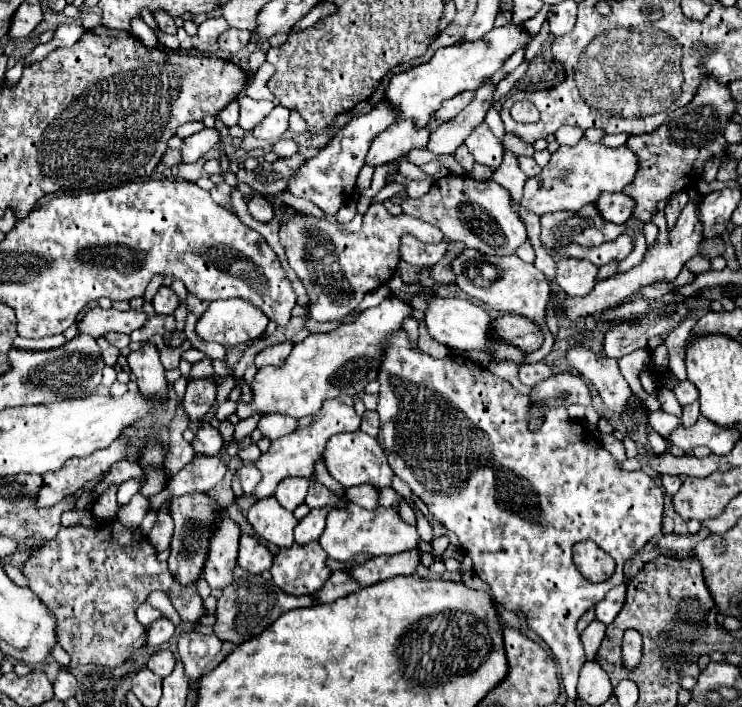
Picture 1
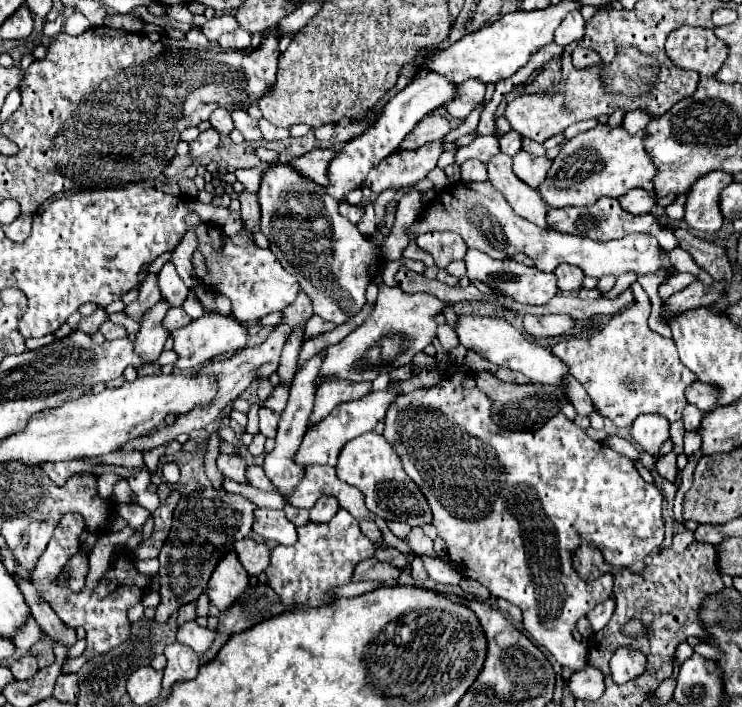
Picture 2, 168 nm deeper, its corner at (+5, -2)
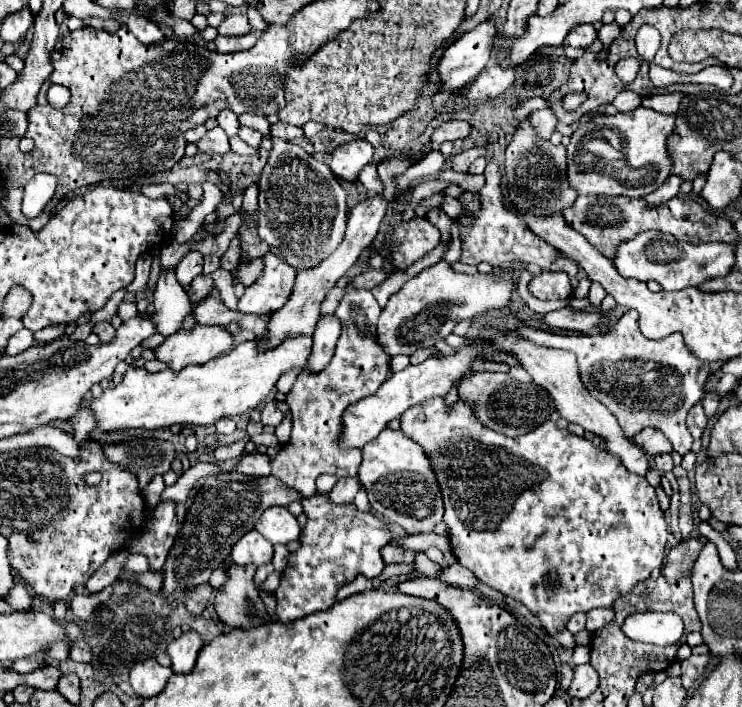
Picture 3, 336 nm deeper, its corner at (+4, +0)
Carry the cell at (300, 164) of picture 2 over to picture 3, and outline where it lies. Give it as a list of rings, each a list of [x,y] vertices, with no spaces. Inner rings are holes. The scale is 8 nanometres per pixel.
[[[365,140],[339,144],[329,152],[327,166],[337,178],[347,182],[357,182],[357,174],[363,170],[365,164],[371,162],[371,154],[373,154],[373,146]]]

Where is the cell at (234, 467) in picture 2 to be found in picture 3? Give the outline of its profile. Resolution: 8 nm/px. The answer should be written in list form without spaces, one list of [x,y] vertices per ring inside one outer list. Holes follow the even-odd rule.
[[[243,454],[237,460],[235,470],[241,472],[241,474],[247,474],[247,476],[253,476],[253,478],[267,476],[271,472],[269,456],[267,454]]]

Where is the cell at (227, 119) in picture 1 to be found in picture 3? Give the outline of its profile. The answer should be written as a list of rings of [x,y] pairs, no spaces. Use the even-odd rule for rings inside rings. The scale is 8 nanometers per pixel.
[[[221,110],[219,116],[217,116],[217,122],[219,122],[219,126],[221,126],[229,136],[237,136],[239,120],[237,120],[237,116],[235,116],[231,110]]]

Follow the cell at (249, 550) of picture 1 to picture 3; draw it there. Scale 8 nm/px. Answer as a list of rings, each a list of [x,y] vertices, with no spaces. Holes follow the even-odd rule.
[[[257,530],[247,532],[231,550],[231,558],[239,566],[263,566],[273,558],[273,544],[267,542]]]

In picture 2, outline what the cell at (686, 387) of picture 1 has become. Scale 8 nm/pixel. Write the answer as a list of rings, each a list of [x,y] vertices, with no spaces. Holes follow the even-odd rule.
[[[698,380],[686,388],[686,400],[702,412],[710,412],[710,408],[718,406],[716,396],[718,396],[718,388],[710,388],[710,384],[702,384]]]

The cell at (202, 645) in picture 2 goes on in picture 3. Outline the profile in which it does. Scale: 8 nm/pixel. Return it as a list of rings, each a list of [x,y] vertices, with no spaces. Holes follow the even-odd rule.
[[[209,584],[199,586],[199,590],[193,590],[193,592],[187,596],[187,602],[185,602],[189,614],[201,616],[201,612],[205,610],[205,606],[207,606],[207,602],[209,602],[209,596],[211,596],[211,586],[209,586]]]

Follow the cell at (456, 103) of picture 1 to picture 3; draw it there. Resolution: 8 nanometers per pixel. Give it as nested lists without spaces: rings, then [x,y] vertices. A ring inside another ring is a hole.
[[[491,62],[491,66],[487,66],[479,78],[463,92],[463,96],[469,102],[477,102],[477,100],[487,100],[487,98],[497,98],[501,92],[505,92],[515,80],[515,72],[513,70],[499,70],[499,66],[495,66]]]

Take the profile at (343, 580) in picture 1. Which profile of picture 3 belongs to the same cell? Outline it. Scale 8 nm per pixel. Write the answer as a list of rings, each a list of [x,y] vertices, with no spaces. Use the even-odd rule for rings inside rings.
[[[385,546],[381,550],[381,556],[383,556],[385,564],[413,564],[415,552],[401,550],[401,548],[395,548],[395,546]]]

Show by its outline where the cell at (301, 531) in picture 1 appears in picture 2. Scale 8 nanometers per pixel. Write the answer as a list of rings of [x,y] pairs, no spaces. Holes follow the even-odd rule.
[[[322,496],[312,508],[310,508],[310,522],[326,522],[340,510],[338,500],[334,496]]]

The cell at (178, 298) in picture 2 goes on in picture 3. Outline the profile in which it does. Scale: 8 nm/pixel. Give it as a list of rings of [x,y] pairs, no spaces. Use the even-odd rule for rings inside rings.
[[[189,252],[181,258],[181,262],[175,266],[175,278],[177,282],[187,288],[195,276],[203,272],[203,256],[199,252]]]

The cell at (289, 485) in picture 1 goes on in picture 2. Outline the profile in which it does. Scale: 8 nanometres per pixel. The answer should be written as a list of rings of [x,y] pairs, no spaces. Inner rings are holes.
[[[318,352],[310,360],[306,360],[302,364],[302,368],[296,372],[292,388],[290,388],[288,404],[286,404],[286,408],[282,412],[282,418],[280,418],[280,424],[278,424],[276,446],[270,454],[266,454],[266,460],[264,460],[264,472],[274,482],[274,486],[280,490],[282,496],[288,496],[304,476],[304,468],[298,468],[294,464],[294,456],[296,456],[296,452],[302,444],[302,436],[308,430],[306,422],[308,422],[308,416],[312,412],[312,406],[314,406],[314,392],[316,392],[316,380],[318,380],[318,368],[320,366],[322,366],[322,352]]]

